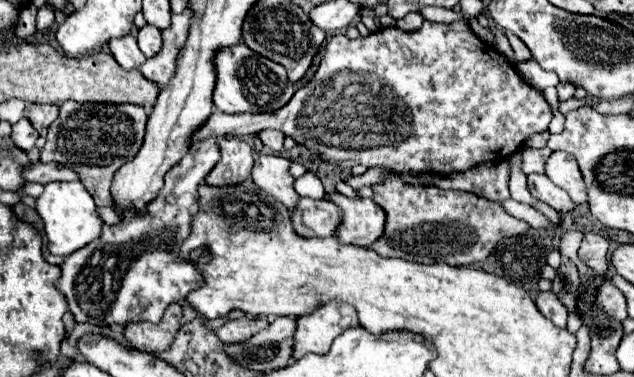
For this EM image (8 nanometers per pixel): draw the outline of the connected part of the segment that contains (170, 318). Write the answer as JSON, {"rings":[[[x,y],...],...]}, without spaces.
{"rings":[[[170,304],[168,310],[164,312],[164,318],[158,324],[152,324],[152,322],[128,324],[124,328],[124,336],[140,352],[158,354],[172,346],[180,330],[180,320],[182,320],[182,306]]]}

